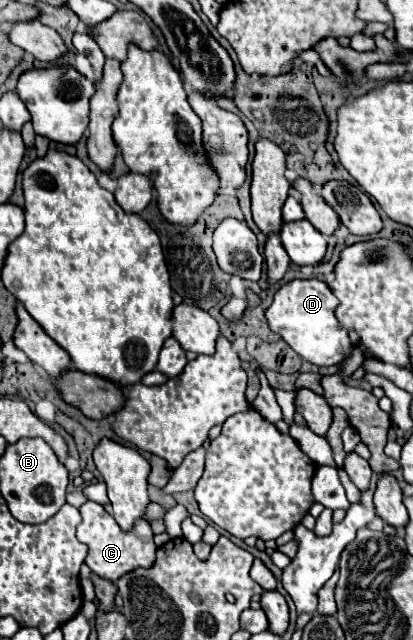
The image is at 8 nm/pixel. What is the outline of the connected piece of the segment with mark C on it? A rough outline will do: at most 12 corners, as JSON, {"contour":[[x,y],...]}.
{"contour":[[98,502],[82,504],[78,540],[86,564],[114,582],[156,558],[154,532],[132,532]]}

